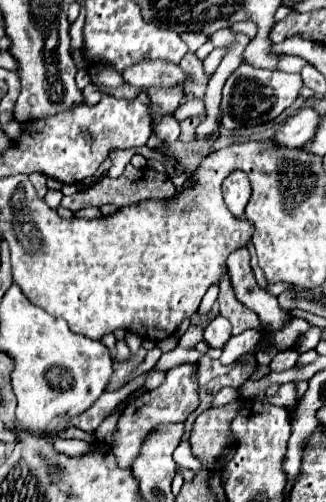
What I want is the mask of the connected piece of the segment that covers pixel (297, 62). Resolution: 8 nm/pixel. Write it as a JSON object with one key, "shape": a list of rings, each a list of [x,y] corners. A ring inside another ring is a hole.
{"shape":[[[284,55],[278,61],[278,71],[286,71],[286,73],[300,73],[300,69],[306,65],[304,59],[300,57],[292,57],[292,55]]]}

